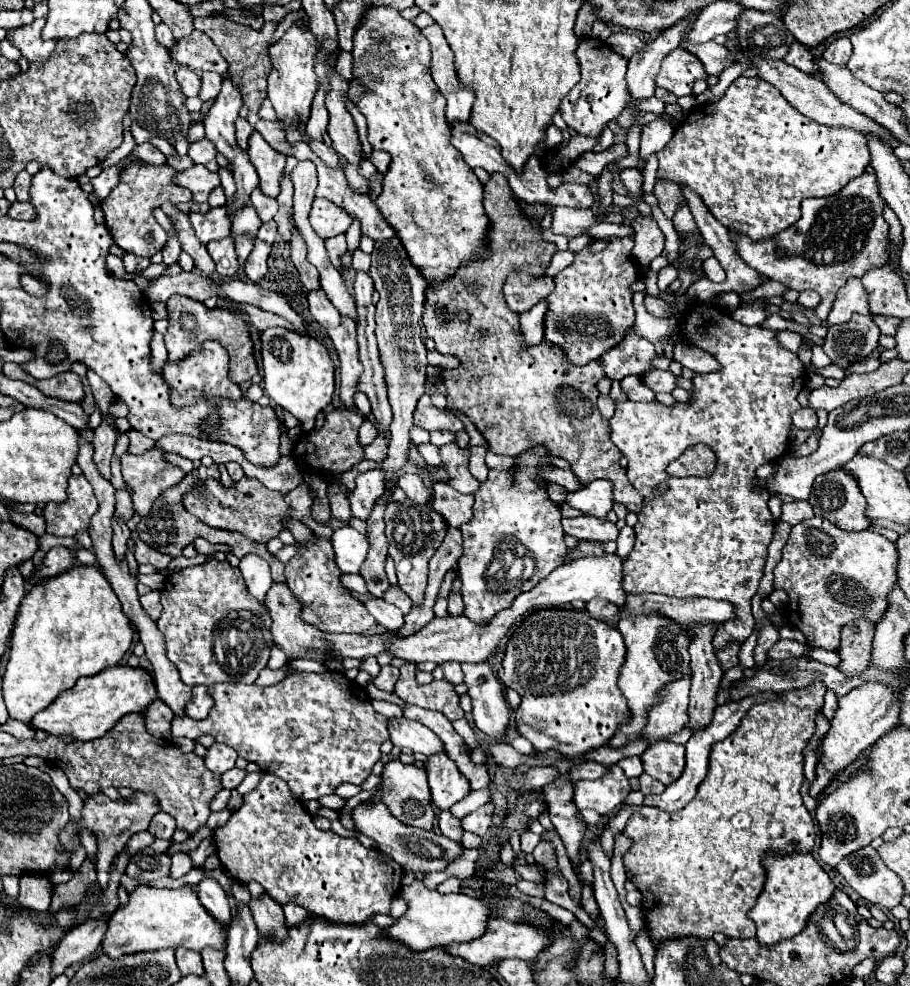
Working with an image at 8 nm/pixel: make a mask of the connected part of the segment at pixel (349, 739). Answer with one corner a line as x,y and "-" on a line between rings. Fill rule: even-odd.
295,673
271,687
259,687
255,683
215,683
207,693
215,703
209,717
195,721
185,715
175,715
171,721
171,735
189,737
193,741
199,735
213,735
219,743
233,747
239,757
257,763
265,773
281,777
301,801
331,795
341,783
361,785
381,757
381,743
389,739
387,717
373,709
365,687
349,681
343,673

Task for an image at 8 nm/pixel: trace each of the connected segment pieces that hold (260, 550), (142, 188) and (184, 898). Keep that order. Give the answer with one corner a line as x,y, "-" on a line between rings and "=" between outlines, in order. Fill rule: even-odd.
199,465
199,467
195,467
181,483
177,483
175,487
169,487
169,489
163,493
163,497
157,497
157,501
155,501
153,507
151,507
151,511
139,521
139,525
137,525
139,539
145,541
147,545
151,545
153,549
157,549
157,551
161,551
161,553
167,553
167,555
171,555
171,557
179,557
181,551
183,551
189,543
193,543
193,539
197,539
197,537
203,537
203,539
207,539
209,543
225,543
225,545
229,545
229,547
233,549
233,555
237,555
239,559
245,557
245,555
249,555
249,553
255,553
255,555
263,557
263,559
271,565
273,579
275,579
275,581
285,581
285,565
283,565
281,561
277,561
275,555
271,555
263,543
251,541
251,539
247,539
247,537
241,535
241,533
207,527
207,525
203,525
199,519
195,519
195,515
191,515
191,513
185,511
185,507
183,507
183,495
189,493
193,487
197,487
199,483
203,483
203,481
209,479
209,477
219,479
219,475
221,475
221,473
219,473
219,467
217,467
217,465
211,465
211,467
=
129,165
123,169
119,185
103,199
101,209
105,213
105,225
113,235
115,243
123,251
141,255
141,257
153,257
167,243
165,229
155,221
155,215
153,215
155,209
161,207
165,201
171,201
173,205
177,205
177,203
189,203
193,199
189,189
171,185
173,175
175,175
175,169
171,169
169,165
161,165
161,167
-
145,235
151,235
153,243
147,243
=
139,885
129,893
127,905
119,907
111,915
101,945
107,957
119,959
127,953
159,951
167,947
185,947
191,951
201,951
205,947
225,949
225,939
227,927
213,921
189,885
181,889
157,889
151,885

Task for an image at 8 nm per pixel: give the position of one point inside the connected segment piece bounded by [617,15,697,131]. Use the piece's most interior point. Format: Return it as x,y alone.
644,63

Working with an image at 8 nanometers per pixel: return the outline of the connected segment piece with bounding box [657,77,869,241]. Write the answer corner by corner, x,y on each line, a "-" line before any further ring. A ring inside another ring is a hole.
739,77
731,83
731,87
725,91
725,95
711,103
711,105
697,105
689,115
687,119
675,129
671,141
657,153
659,157
659,171
657,175
659,177
665,177
665,179
671,179
675,181
677,185
685,183
689,185
691,189
695,189
695,193
699,193
705,201
705,205
709,207
709,211
727,227
727,229
733,229
737,233
745,233
749,235
751,239
767,239
767,237
773,237
777,235
779,231
791,227
799,217
801,217
801,201
807,199
807,197
829,197
829,195
835,195
837,191
841,191
853,177
859,177
865,173
865,167
869,165
869,149
867,149
867,139
863,133
855,131
855,129
847,129
847,127
827,127
827,125
819,125
815,121
811,121
809,117
801,115
795,107
791,107
787,103
787,99
773,87
773,85
767,85
763,79
759,77
753,77
753,79
747,79
747,77

